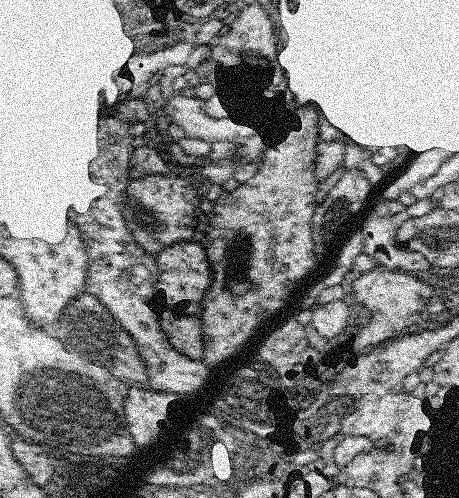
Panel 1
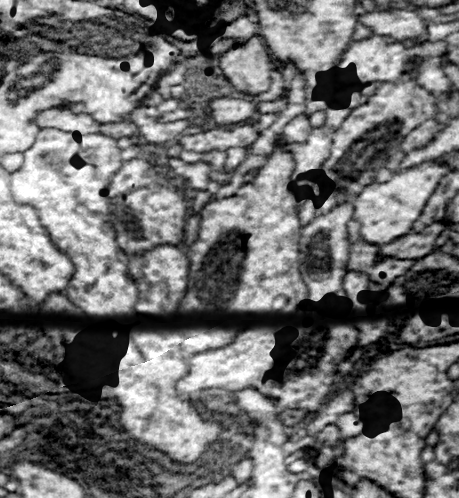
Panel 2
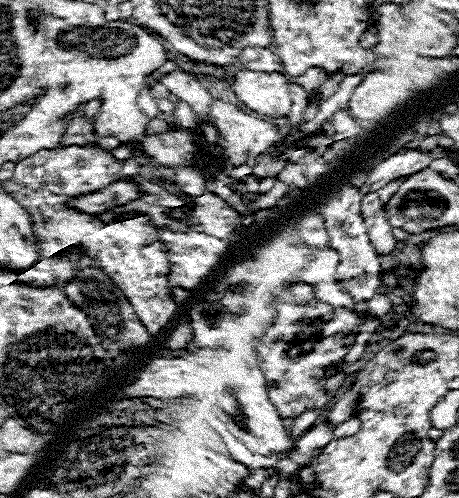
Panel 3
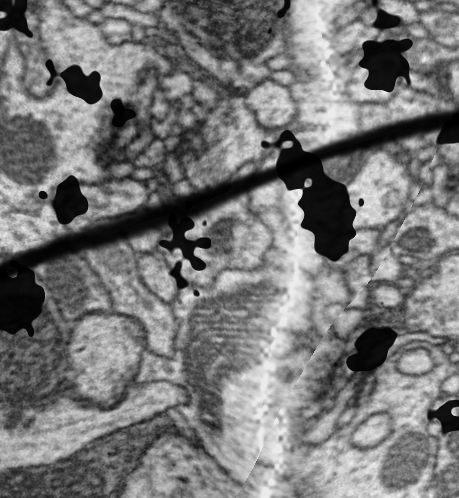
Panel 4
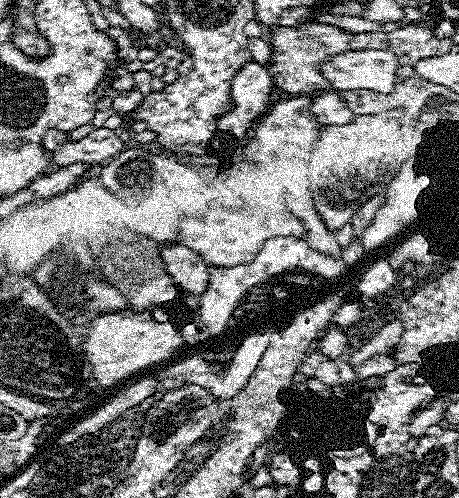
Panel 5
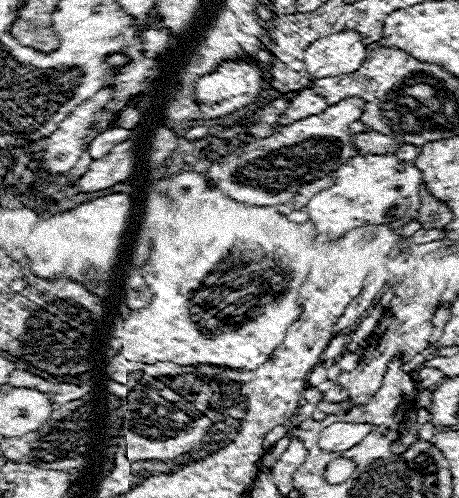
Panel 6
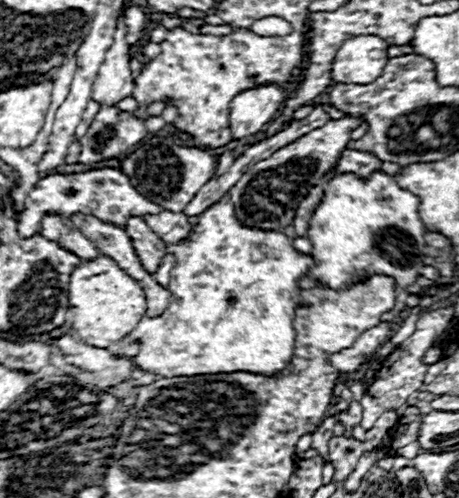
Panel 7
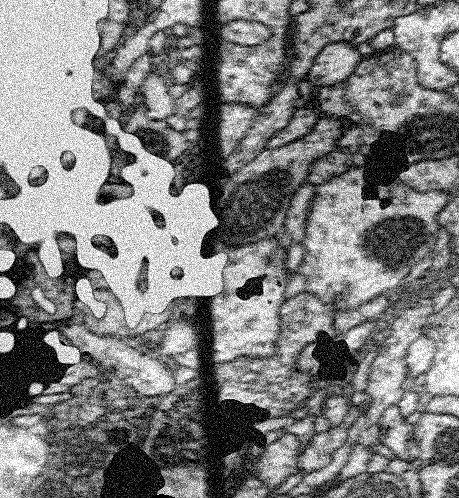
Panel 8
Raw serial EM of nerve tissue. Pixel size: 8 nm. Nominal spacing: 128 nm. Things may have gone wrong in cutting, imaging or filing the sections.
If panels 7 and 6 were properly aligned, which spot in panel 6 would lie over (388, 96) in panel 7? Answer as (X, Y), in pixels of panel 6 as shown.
(370, 83)

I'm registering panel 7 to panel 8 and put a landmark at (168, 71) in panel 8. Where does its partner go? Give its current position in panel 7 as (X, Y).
(140, 47)

